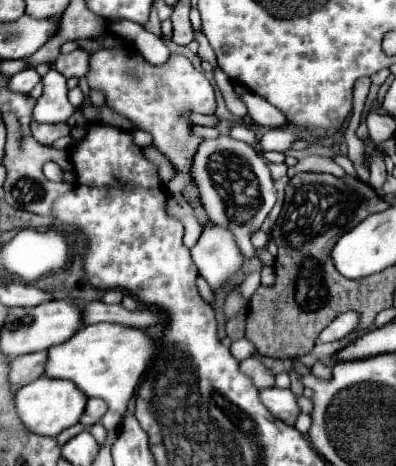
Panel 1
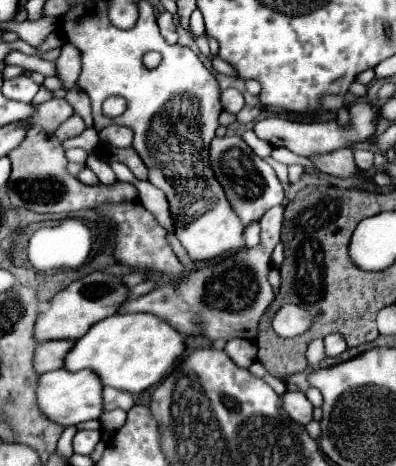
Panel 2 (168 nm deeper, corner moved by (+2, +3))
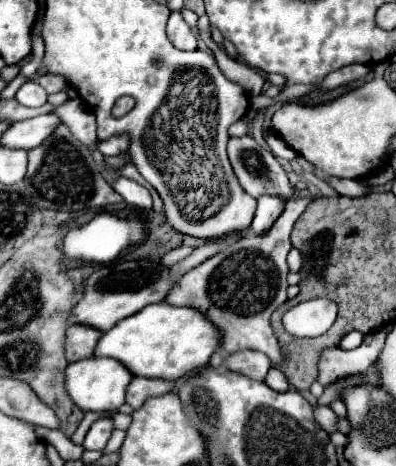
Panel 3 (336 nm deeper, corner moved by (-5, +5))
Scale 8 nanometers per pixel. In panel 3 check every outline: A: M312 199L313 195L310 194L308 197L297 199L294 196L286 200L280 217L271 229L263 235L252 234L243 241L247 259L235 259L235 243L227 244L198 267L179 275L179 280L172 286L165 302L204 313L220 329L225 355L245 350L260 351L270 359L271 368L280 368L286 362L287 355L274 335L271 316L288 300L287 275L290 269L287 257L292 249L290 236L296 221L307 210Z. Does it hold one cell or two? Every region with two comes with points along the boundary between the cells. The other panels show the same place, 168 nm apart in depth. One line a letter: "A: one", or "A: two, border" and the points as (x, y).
A: one

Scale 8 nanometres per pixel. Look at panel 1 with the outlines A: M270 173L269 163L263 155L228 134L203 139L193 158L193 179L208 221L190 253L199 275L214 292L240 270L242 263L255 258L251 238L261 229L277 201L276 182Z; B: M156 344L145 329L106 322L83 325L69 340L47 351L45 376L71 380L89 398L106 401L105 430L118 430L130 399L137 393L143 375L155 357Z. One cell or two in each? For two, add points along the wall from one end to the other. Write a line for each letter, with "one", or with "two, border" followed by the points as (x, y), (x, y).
A: two, border (208, 220), (214, 224), (223, 225), (231, 231), (237, 247), (246, 260)
B: one

